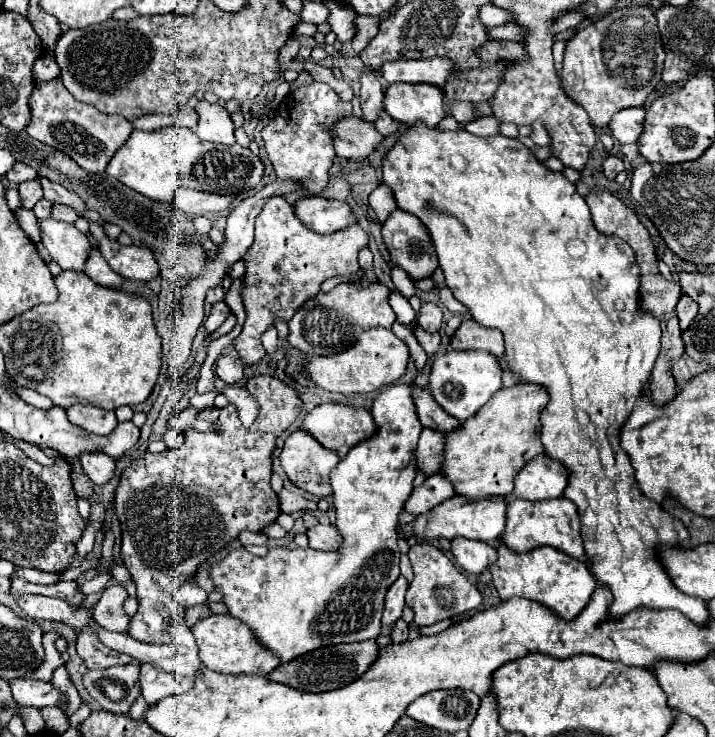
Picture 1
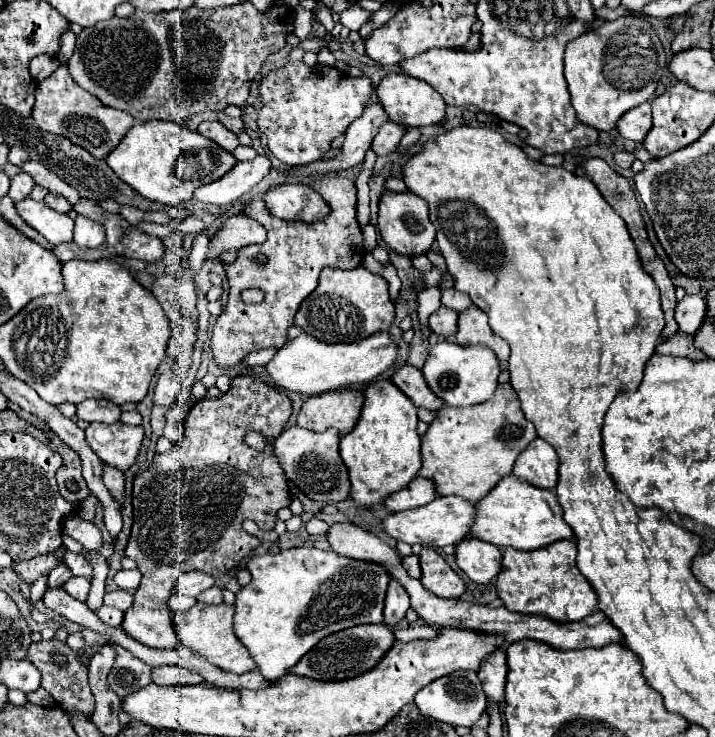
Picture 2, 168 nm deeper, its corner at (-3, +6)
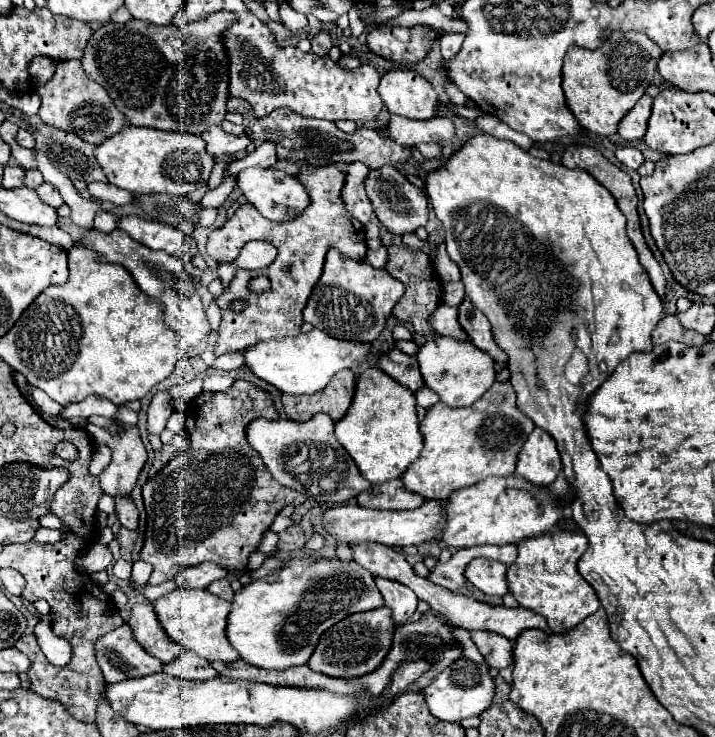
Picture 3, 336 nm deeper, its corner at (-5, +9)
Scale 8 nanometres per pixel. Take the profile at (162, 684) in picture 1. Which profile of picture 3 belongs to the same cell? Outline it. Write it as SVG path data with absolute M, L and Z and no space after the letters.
M182 651L172 663L164 665L164 673L180 677L180 679L190 679L190 681L206 681L206 679L212 679L218 675L208 665L206 659L198 657L192 651Z

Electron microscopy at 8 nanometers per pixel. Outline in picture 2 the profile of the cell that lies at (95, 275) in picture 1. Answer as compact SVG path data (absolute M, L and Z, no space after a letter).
M78 214L74 220L74 242L78 246L86 246L86 248L98 248L100 244L106 242L106 234L104 234L104 226Z

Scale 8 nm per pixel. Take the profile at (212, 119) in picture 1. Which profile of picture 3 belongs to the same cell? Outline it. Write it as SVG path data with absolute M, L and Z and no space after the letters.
M210 125L204 129L202 133L202 139L206 141L206 147L208 147L208 153L218 157L218 155L224 155L224 153L236 153L236 151L242 151L248 147L250 139L246 135L230 135L226 133L220 125Z

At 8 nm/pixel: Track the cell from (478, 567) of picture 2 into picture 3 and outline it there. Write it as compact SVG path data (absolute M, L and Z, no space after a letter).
M476 557L468 563L464 577L486 595L500 595L502 597L508 591L506 565L500 561Z

